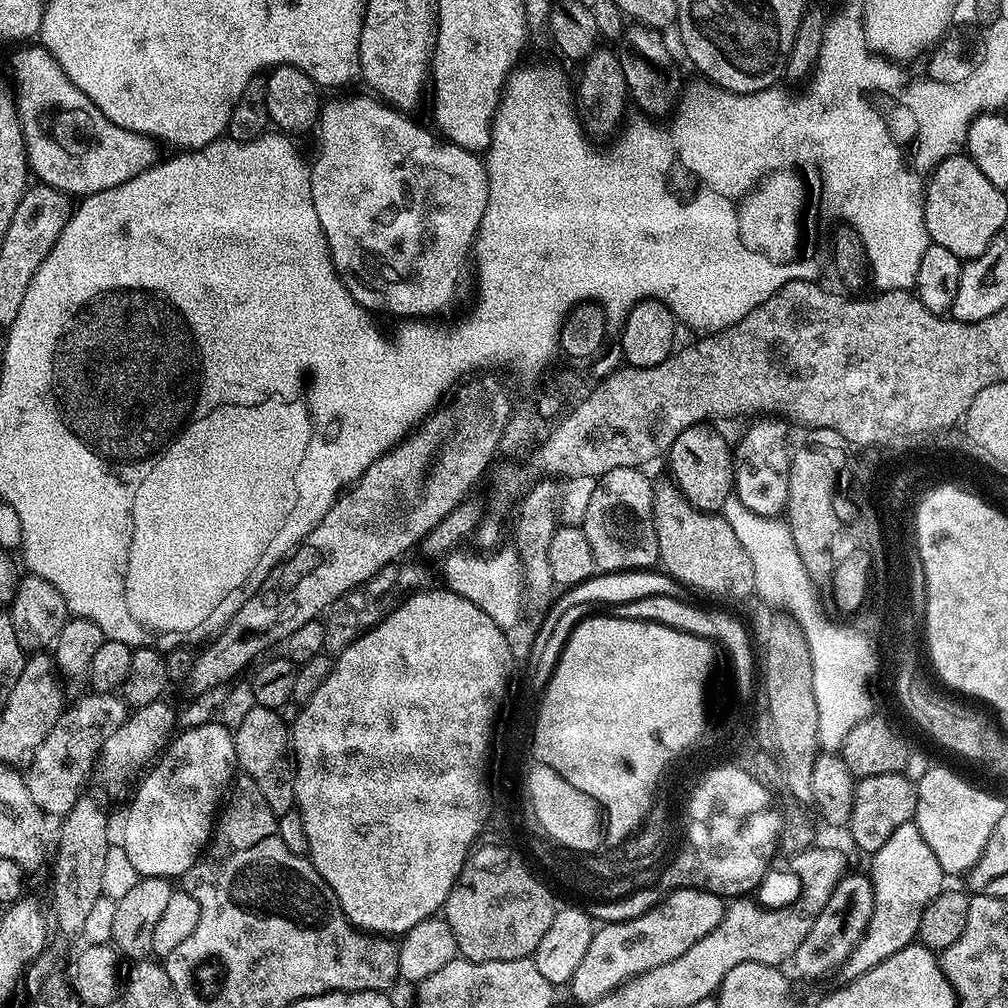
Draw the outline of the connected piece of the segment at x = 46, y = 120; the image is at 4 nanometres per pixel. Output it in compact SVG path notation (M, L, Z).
M30 46L21 47L24 49L12 60L12 76L16 79L14 101L25 138L28 167L39 183L69 198L83 198L122 186L122 182L130 182L130 178L157 163L155 141L110 122L66 78L62 66L47 49L26 47Z

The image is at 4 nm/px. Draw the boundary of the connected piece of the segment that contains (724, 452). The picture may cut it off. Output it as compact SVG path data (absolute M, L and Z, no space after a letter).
M707 423L695 424L682 430L682 434L674 438L666 454L667 460L668 472L672 475L669 476L671 483L676 485L686 502L690 502L690 506L698 511L719 513L724 503L733 495L730 444Z

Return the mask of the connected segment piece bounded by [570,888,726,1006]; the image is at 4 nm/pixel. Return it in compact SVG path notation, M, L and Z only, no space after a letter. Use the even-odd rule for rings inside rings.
M679 888L665 895L660 903L640 917L630 918L629 921L601 923L589 949L586 950L585 957L582 958L581 965L572 975L570 989L572 988L573 998L580 1004L595 1005L597 1000L611 996L616 989L634 977L646 974L666 962L674 962L674 958L682 958L682 954L686 954L696 942L706 938L706 934L710 934L710 930L714 930L718 922L722 922L725 907L725 901L714 893L705 892L700 888Z

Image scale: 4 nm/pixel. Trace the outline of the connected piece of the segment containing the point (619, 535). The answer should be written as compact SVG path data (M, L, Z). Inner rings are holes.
M638 468L610 470L599 477L590 488L590 502L586 505L586 518L583 522L586 542L594 554L594 562L601 573L630 571L632 569L655 569L660 564L658 534L654 526L654 484L648 481L647 471Z

